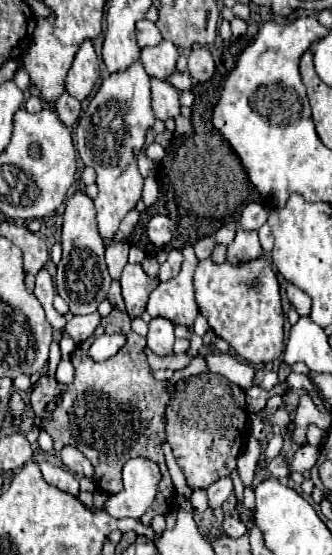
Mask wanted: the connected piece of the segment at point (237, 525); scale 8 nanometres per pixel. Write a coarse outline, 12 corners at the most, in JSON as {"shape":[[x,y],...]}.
{"shape":[[225,517],[223,531],[237,539],[247,533],[247,527],[237,517]]}

